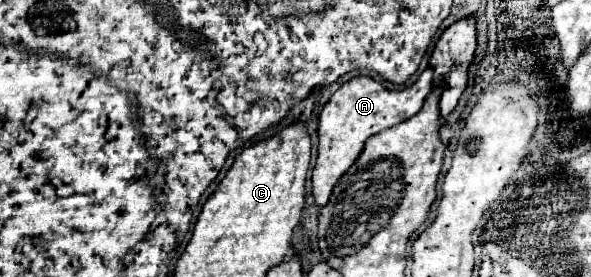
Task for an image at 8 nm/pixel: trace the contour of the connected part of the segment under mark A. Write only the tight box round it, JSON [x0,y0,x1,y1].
[312,76,432,206]

